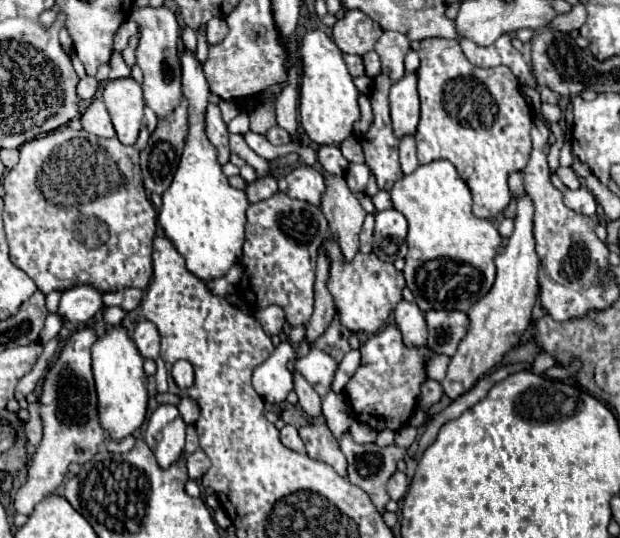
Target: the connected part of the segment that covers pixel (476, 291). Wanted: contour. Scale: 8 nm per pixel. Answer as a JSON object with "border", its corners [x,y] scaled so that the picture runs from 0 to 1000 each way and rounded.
{"border":[[[698,299],[692,307],[673,310],[663,325],[653,325],[644,333],[631,351],[634,385],[647,392],[660,414],[660,437],[656,437],[656,478],[653,478],[653,522],[656,533],[669,548],[669,563],[685,582],[692,574],[737,574],[753,578],[763,563],[769,563],[798,522],[798,474],[811,467],[808,459],[808,437],[795,411],[773,407],[760,396],[760,355],[753,340],[737,325],[734,310],[718,299]]]}

